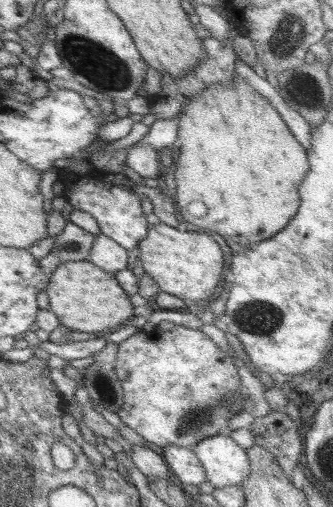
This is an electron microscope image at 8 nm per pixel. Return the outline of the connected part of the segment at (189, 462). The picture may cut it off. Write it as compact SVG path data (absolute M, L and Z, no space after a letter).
M165 446L157 452L162 457L164 465L168 466L168 472L181 484L197 487L205 482L204 469L190 448Z

